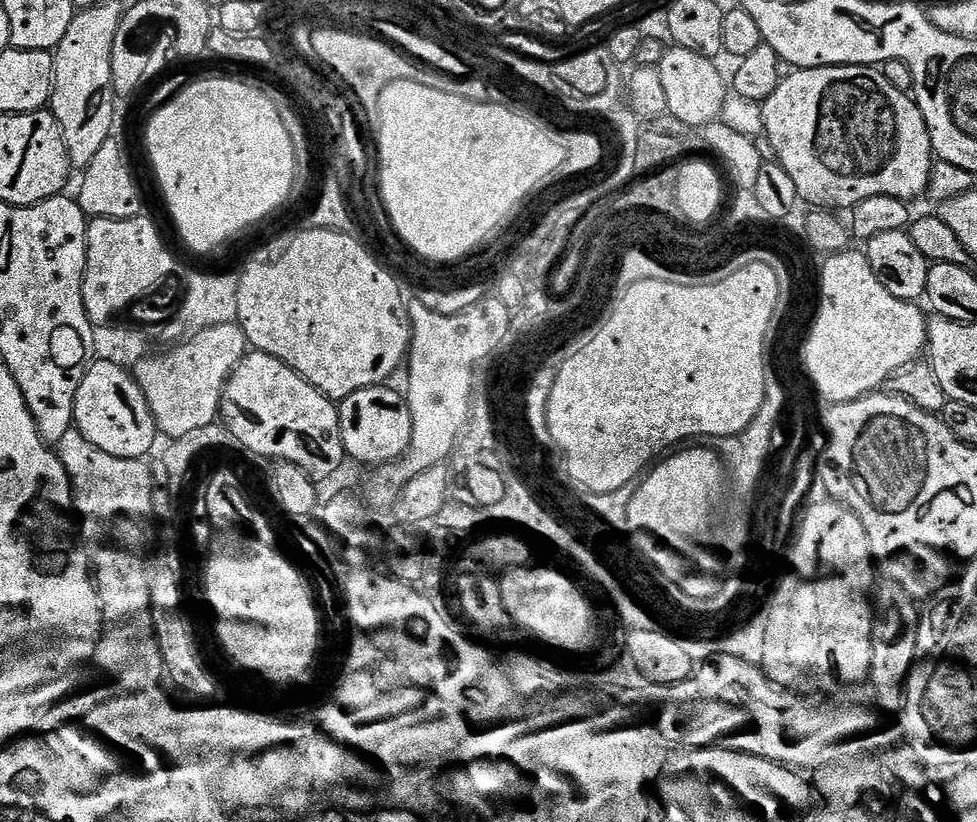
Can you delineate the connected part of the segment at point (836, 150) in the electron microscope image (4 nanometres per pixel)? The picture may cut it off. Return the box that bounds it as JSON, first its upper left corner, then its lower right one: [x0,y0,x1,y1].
[762,64,934,210]

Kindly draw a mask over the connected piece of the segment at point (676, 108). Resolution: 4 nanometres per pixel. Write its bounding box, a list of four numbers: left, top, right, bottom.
[658,46,730,128]

